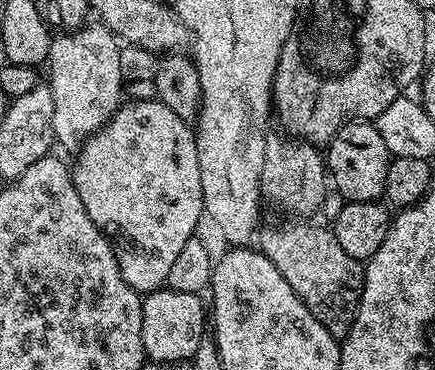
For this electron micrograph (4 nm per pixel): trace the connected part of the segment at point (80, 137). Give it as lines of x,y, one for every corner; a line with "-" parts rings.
94,22
89,26
83,26
75,31
58,34
50,41
50,58
48,69
50,77
48,83
52,90
52,126
54,127
54,139
59,145
77,150
86,143
86,139
99,132
118,111
123,103
122,87
124,81
120,74
120,54
122,48
120,41
109,28
101,23

